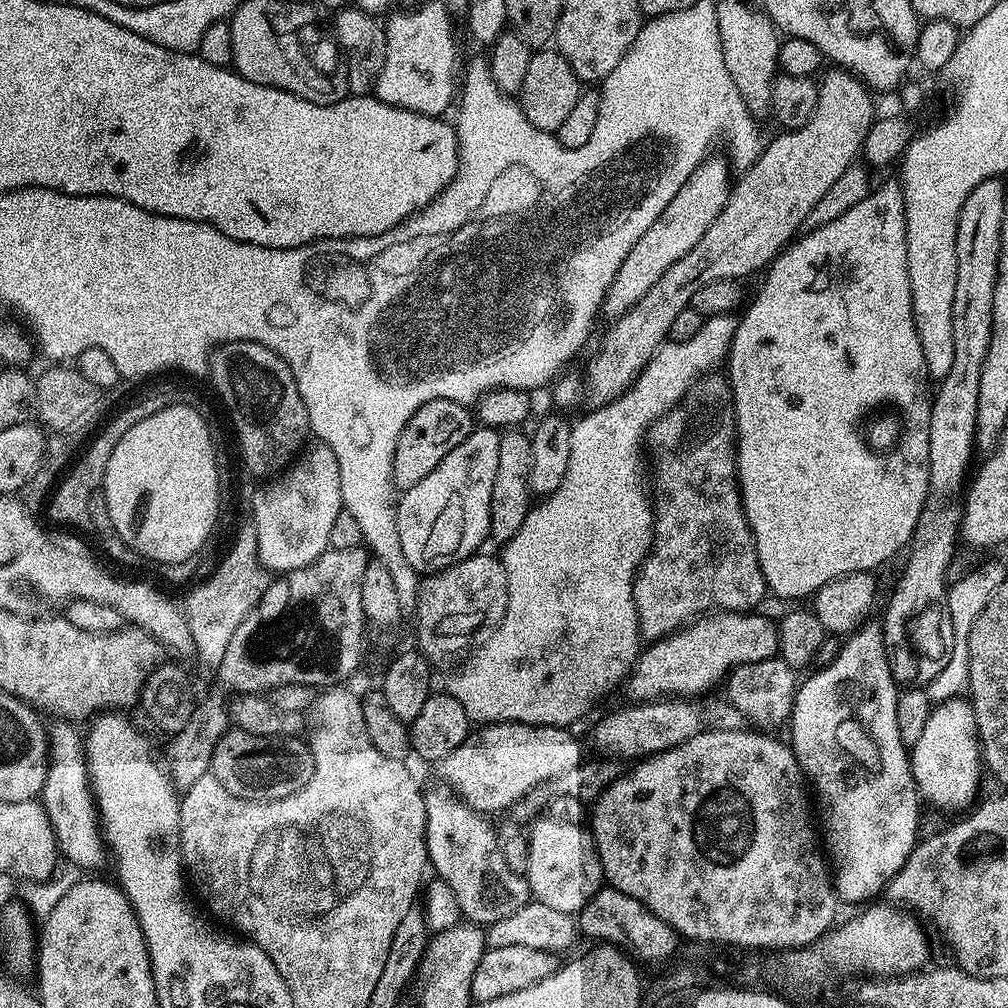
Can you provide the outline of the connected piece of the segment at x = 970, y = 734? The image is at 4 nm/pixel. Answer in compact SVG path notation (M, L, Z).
M964 698L939 701L933 707L930 718L918 742L910 749L912 773L916 779L916 788L925 801L928 800L940 812L960 812L971 809L977 803L980 792L980 768L982 772L982 753L980 738L976 735L976 719L971 703Z

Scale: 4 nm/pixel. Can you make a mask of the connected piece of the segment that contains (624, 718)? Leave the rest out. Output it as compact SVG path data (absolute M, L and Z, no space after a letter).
M661 698L647 702L632 702L629 708L620 708L609 716L604 716L596 724L592 736L596 739L596 748L601 757L619 758L626 762L635 758L654 756L665 752L705 731L705 713L695 708L688 698Z

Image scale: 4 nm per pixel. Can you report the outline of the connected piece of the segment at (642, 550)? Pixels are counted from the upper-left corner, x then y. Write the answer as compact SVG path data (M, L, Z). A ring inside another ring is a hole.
M726 311L707 317L702 330L698 330L690 342L660 345L631 388L598 410L600 425L596 428L596 444L584 448L580 488L559 488L543 497L537 508L536 505L529 507L522 530L503 545L508 569L508 609L499 626L491 629L489 640L467 657L469 660L449 678L446 688L447 695L462 702L462 710L466 710L469 721L480 726L572 726L575 720L582 719L591 710L592 704L627 681L642 651L640 619L632 600L632 582L636 579L637 569L652 551L654 539L653 497L646 487L646 433L659 416L683 400L695 381L715 369L712 367L716 360L723 361L727 357L738 323L737 317L732 315L731 311Z

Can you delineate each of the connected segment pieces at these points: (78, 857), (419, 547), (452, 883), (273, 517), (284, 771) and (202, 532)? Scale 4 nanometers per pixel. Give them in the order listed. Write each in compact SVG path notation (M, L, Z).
M56 718L51 723L46 728L48 734L48 773L38 799L50 818L50 826L54 830L56 847L60 849L61 857L80 870L96 868L103 862L104 856L106 860L106 845L102 835L102 825L98 819L96 801L92 794L92 785L88 778L88 762L86 748L82 743L82 732L76 729L79 727L71 720Z
M477 427L471 434L422 482L403 489L401 498L396 504L396 521L398 522L398 538L402 541L402 550L406 553L406 562L414 566L414 570L421 574L441 572L444 568L454 566L454 562L462 562L466 558L477 555L489 539L490 530L490 496L494 494L494 474L498 471L498 446L501 433L494 428Z
M435 782L423 789L426 806L426 850L431 871L458 898L460 915L477 926L487 926L506 918L527 904L530 899L527 879L521 873L510 870L500 849L502 840L487 824L481 813L457 798L445 785Z
M325 444L315 447L309 447L275 478L261 483L264 485L252 496L250 520L257 526L257 554L269 573L291 574L329 549L330 525L342 510L338 458Z
M229 730L224 733L223 738L212 755L211 775L218 778L218 782L230 794L247 800L281 800L306 786L310 778L314 778L314 754L303 739L294 736L255 736L249 732Z
M184 404L172 405L168 409L159 410L150 418L142 418L142 422L138 422L138 426L130 426L126 430L126 434L122 434L118 446L114 446L114 454L110 454L110 462L106 462L102 491L106 498L110 522L114 522L114 530L141 558L145 561L157 560L157 565L160 566L182 563L184 559L199 553L202 549L200 547L207 542L208 535L211 534L212 527L216 524L216 514L221 511L219 506L219 467L218 462L216 462L216 452L212 449L212 436L208 433L208 424L199 414L197 409Z

